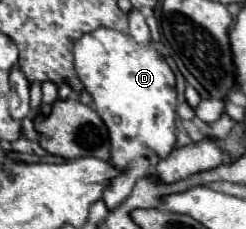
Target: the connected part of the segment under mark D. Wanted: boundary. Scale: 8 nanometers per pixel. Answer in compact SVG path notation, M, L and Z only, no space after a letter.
M97 28L75 42L75 72L83 88L93 98L93 108L107 124L111 140L111 164L127 168L123 176L115 176L103 192L107 208L121 204L133 184L151 174L151 160L155 156L167 156L175 150L175 116L177 116L177 92L175 74L161 50L151 42L147 48L139 48L129 34L115 32L111 28Z

